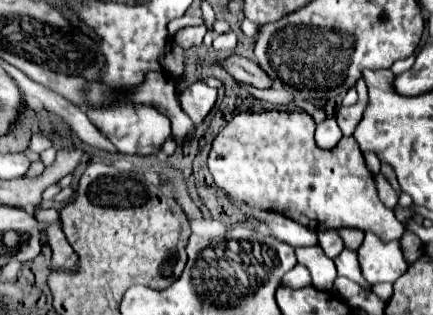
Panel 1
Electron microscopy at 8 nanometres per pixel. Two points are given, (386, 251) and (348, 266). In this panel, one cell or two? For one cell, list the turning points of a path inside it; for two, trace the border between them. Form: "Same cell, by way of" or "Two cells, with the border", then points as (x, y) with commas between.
Two cells, with the border (357, 250), (358, 260), (360, 262), (362, 274), (364, 278), (372, 285)

